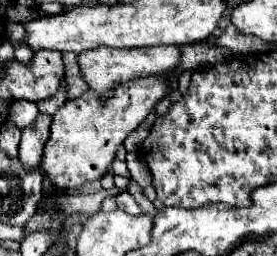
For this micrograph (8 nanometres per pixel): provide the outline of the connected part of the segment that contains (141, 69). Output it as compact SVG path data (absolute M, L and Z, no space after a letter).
M174 45L131 49L99 47L99 51L87 51L87 55L79 55L79 65L85 81L89 83L89 89L95 89L103 97L107 97L115 83L139 79L143 75L163 75L167 71L173 71L179 65L179 59L181 49Z

